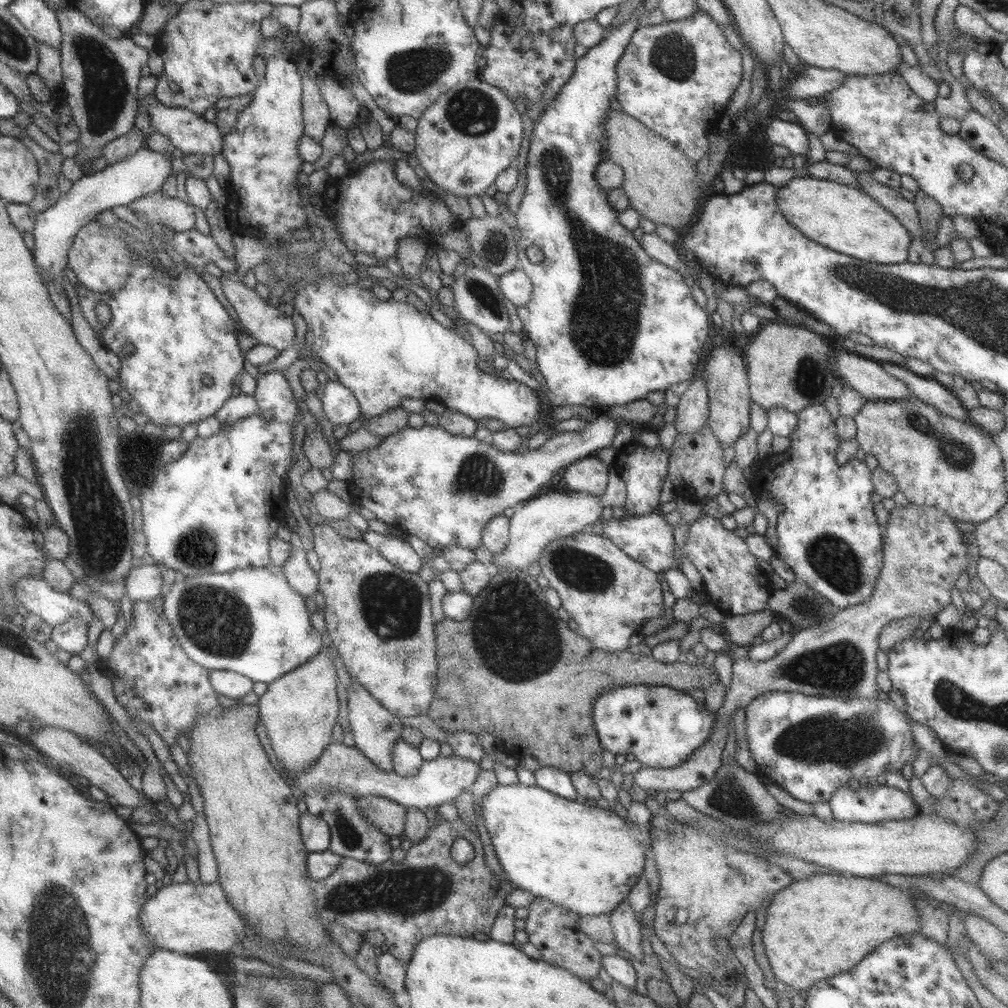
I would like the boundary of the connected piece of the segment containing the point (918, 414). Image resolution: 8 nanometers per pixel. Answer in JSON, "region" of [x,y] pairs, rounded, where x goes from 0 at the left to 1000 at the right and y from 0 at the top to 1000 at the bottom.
{"region":[[[906,393],[896,397],[859,397],[845,416],[849,421],[847,434],[851,444],[867,452],[871,462],[886,471],[902,499],[928,503],[947,516],[964,520],[979,516],[999,499],[993,449],[983,432],[965,420],[938,413]]]}

